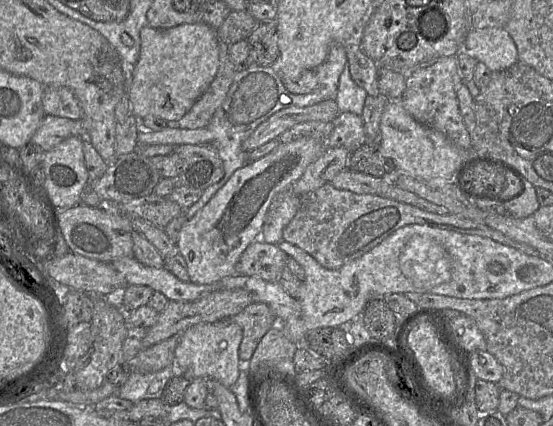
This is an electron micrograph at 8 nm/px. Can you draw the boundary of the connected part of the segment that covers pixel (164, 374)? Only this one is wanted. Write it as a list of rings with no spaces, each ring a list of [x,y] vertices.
[[[174,360],[172,365],[154,373],[139,372],[132,368],[127,381],[118,387],[120,398],[136,403],[143,399],[161,398],[169,379],[175,376]]]

